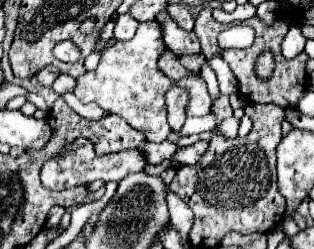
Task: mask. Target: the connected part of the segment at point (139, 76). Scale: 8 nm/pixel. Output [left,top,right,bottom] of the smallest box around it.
[73,22,211,142]

